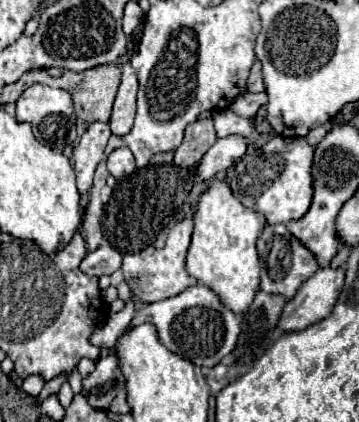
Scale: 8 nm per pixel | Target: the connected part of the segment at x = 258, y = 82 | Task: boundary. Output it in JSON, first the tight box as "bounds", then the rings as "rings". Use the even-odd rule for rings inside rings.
{"bounds":[246,61,264,93],"rings":[[[256,61],[254,65],[252,65],[252,71],[250,71],[250,77],[248,77],[248,81],[246,81],[246,89],[250,91],[250,93],[260,93],[260,91],[264,91],[264,83],[262,83],[262,75],[260,75],[260,63]]]}

